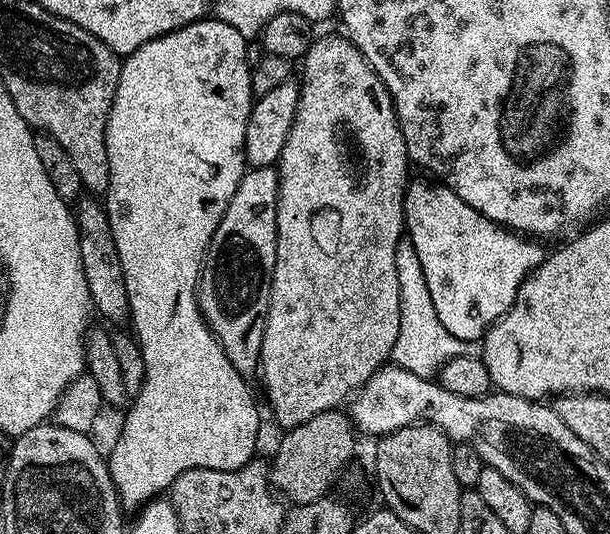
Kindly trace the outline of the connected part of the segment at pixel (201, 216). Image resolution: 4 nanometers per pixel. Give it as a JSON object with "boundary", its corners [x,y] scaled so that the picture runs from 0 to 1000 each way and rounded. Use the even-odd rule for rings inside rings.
{"boundary":[[[338,32],[305,51],[287,54],[272,66],[241,77],[241,84],[228,84],[221,99],[203,105],[195,159],[189,167],[189,189],[182,197],[182,212],[175,219],[172,262],[175,264],[175,301],[182,309],[179,354],[169,367],[172,395],[179,401],[182,436],[189,451],[189,466],[195,466],[195,489],[202,496],[202,526],[208,534],[208,564],[211,566],[211,597],[218,614],[216,625],[231,648],[238,712],[228,736],[216,742],[208,768],[203,772],[205,794],[192,815],[192,831],[175,845],[175,865],[185,914],[198,936],[200,951],[230,953],[248,934],[269,929],[282,914],[285,901],[307,878],[359,878],[361,882],[390,882],[418,858],[415,845],[421,837],[421,813],[428,807],[428,770],[421,764],[421,747],[407,725],[403,704],[395,702],[379,684],[372,661],[366,661],[366,646],[346,624],[330,592],[323,569],[323,528],[330,522],[330,493],[336,485],[336,468],[343,464],[352,429],[359,429],[359,414],[366,414],[366,399],[372,399],[372,384],[379,369],[385,369],[385,354],[392,354],[392,339],[402,330],[402,258],[405,257],[405,227],[411,219],[416,174],[411,159],[411,127],[402,105],[405,77],[379,47],[364,36]]]}

